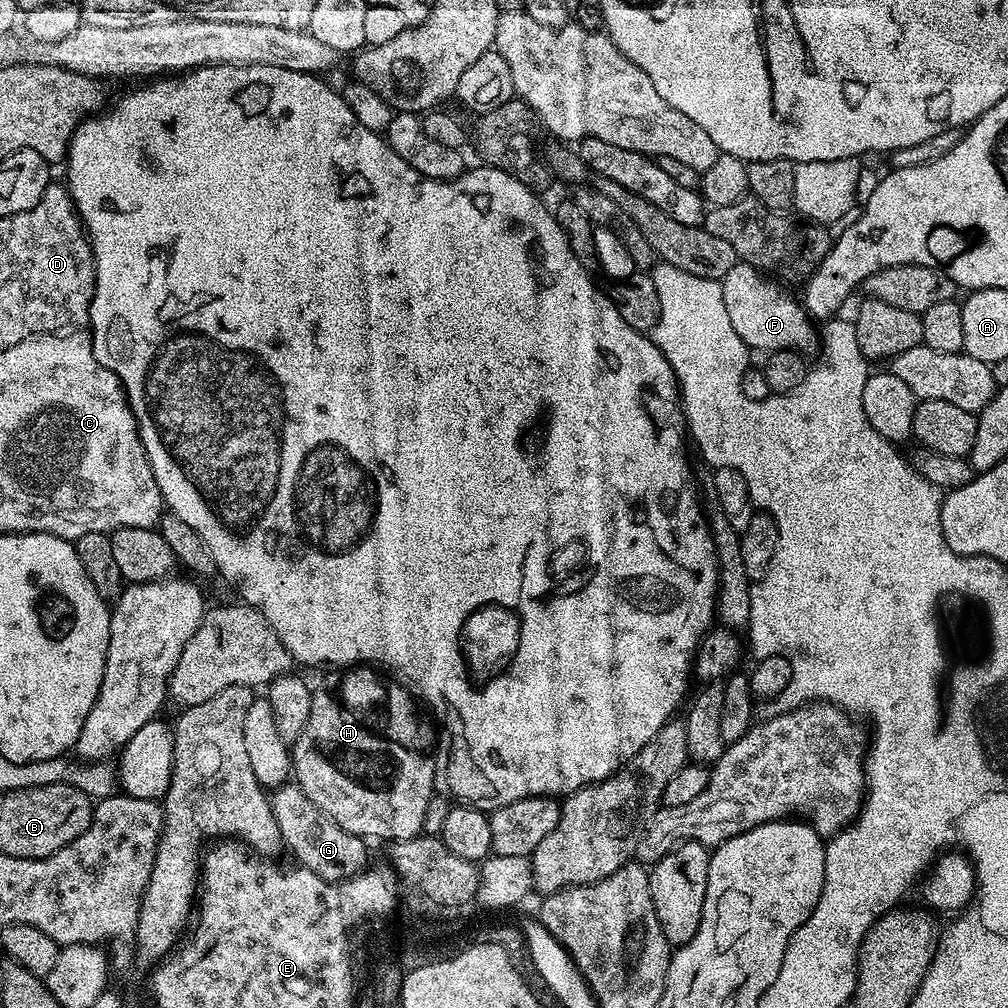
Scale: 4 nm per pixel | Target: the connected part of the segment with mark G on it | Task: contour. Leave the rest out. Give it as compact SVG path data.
M285 782L275 789L270 796L272 802L272 810L274 812L274 822L278 822L278 830L280 831L280 839L285 849L296 855L295 863L302 868L308 868L314 874L318 874L318 878L339 882L347 880L349 876L355 876L357 872L364 871L366 861L364 861L364 844L365 837L355 836L346 830L342 830L342 826L338 826L338 822L334 822L326 814L322 814L322 810L318 810L318 806L314 806L314 802L310 802L310 798L306 798L306 794L295 782Z

